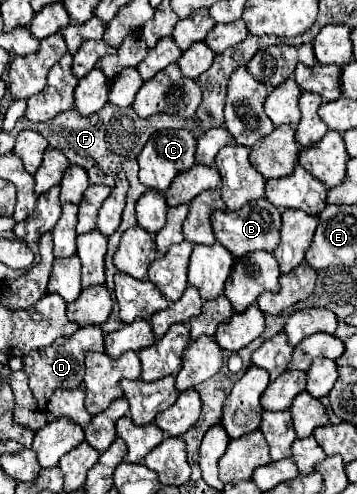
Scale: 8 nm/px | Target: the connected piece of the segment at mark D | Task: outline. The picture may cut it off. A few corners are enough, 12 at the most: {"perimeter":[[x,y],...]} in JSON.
{"perimeter":[[100,326],[24,356],[38,400],[82,386],[86,352],[104,352]]}

